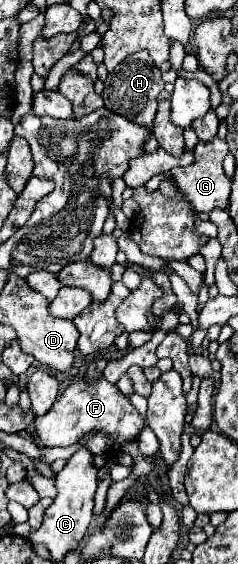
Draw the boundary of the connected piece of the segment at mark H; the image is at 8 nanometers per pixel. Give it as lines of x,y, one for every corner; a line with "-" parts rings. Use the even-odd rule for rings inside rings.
138,51
132,53
130,57
126,57
116,69
114,73
110,73
104,81
104,107
110,111
116,111
118,115
124,115
128,119
136,119
136,123
144,123
148,127
152,127
154,123
154,115
158,109
156,97
160,95
160,91
164,89
164,81
162,81
162,73
160,69
152,63
152,57
148,55
148,51

